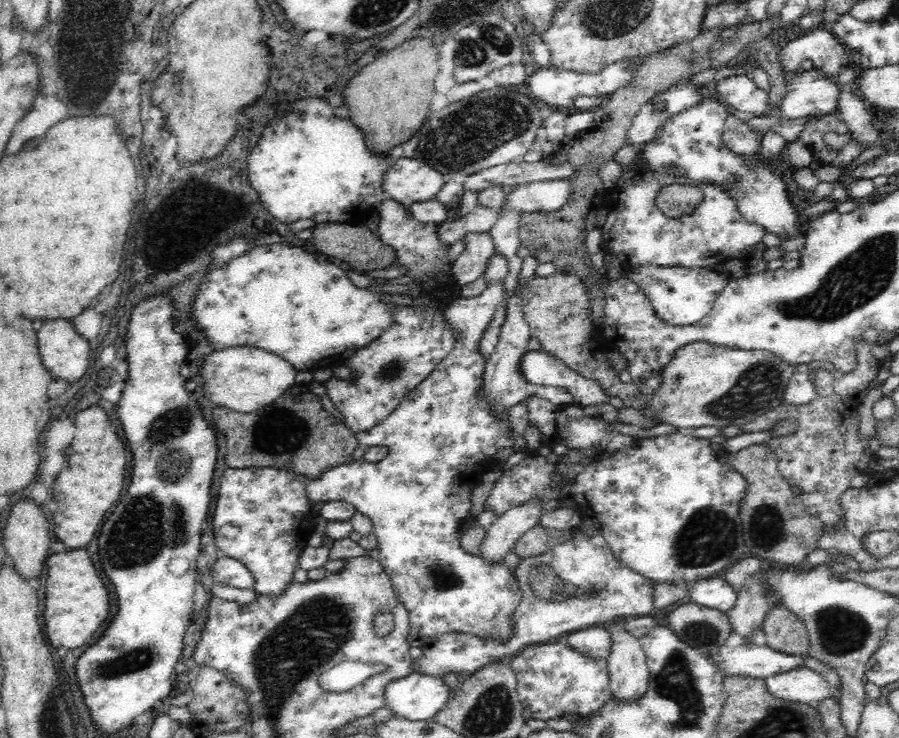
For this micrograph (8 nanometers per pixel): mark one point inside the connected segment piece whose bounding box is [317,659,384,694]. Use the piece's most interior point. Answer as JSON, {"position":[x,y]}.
{"position":[346,675]}

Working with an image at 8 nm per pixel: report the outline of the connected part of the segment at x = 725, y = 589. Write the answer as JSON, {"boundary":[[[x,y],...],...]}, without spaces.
{"boundary":[[[723,574],[692,581],[688,594],[690,600],[725,613],[734,608],[738,596]]]}

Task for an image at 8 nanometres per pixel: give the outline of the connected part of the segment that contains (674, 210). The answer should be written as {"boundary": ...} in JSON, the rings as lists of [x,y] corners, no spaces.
{"boundary":[[[672,184],[662,188],[656,196],[656,206],[667,216],[673,219],[690,216],[698,210],[704,202],[704,193],[696,184]]]}

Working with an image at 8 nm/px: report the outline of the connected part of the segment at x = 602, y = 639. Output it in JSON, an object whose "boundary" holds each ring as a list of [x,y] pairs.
{"boundary":[[[606,626],[568,634],[563,641],[589,657],[607,658],[612,650],[612,635]]]}

